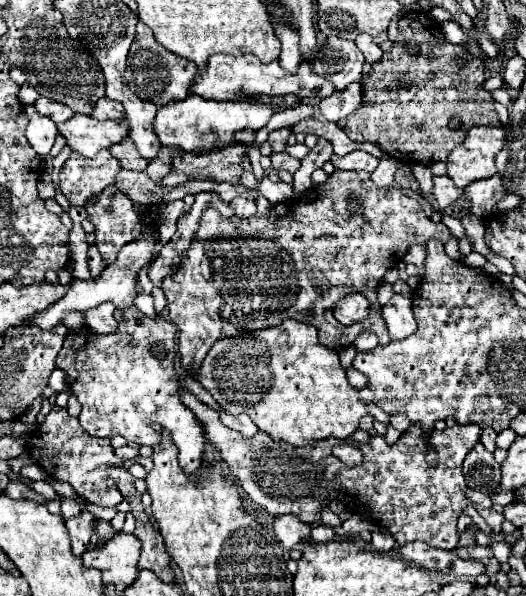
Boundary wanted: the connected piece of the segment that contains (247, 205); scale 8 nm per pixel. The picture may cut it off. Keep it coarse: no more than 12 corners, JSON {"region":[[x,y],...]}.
{"region":[[234,199],[228,205],[238,219],[256,213],[256,201]]}

